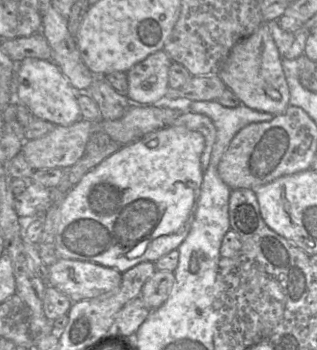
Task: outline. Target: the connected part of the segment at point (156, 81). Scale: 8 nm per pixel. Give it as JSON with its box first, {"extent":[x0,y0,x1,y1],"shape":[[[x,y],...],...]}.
{"extent":[126,51,172,105],"shape":[[[157,51],[126,72],[128,80],[127,98],[129,103],[152,105],[164,100],[168,91],[168,73],[172,61],[163,51]]]}

